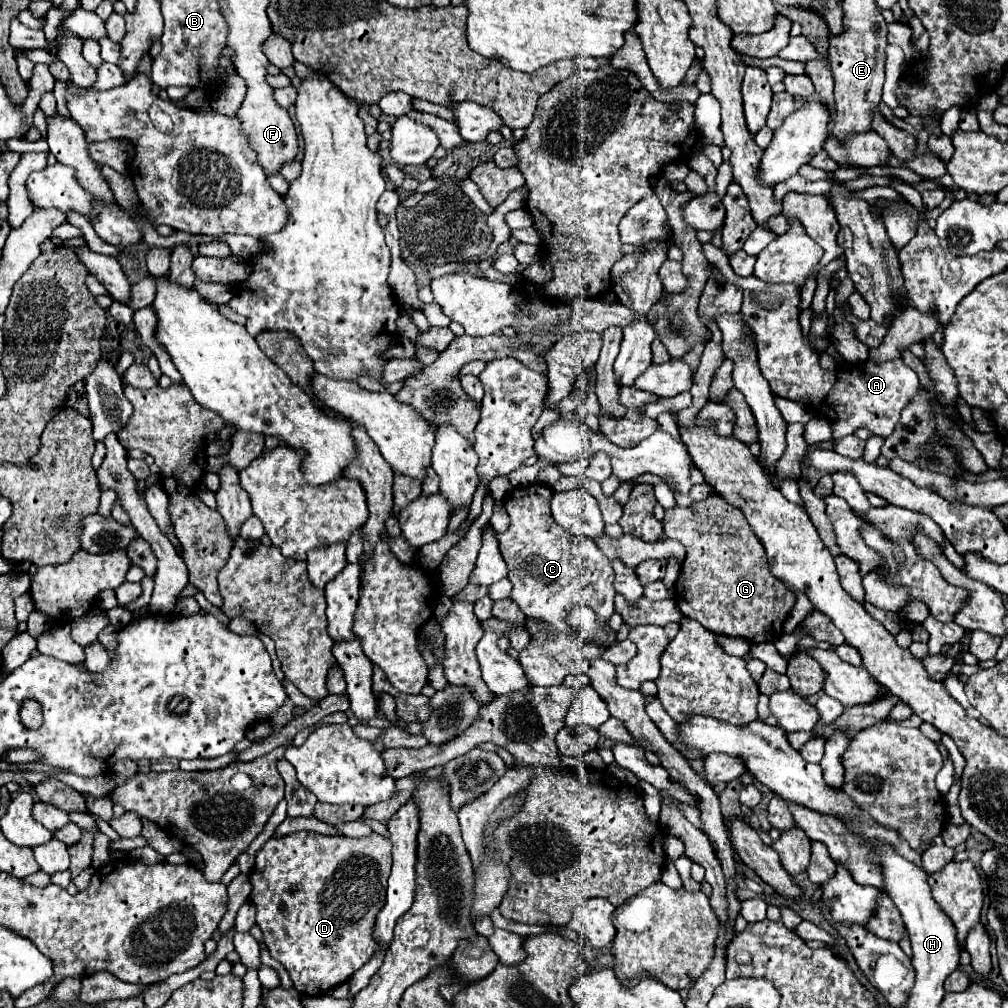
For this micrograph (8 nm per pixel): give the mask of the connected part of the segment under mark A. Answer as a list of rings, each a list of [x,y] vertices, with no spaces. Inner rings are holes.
[[[754,275],[744,279],[752,281],[746,281],[742,287],[744,301],[740,313],[754,331],[760,369],[770,383],[770,391],[776,397],[806,405],[814,415],[826,417],[832,427],[832,439],[852,435],[858,427],[866,427],[874,435],[888,437],[900,419],[900,411],[920,387],[918,375],[902,359],[884,363],[864,361],[862,365],[852,365],[852,369],[840,367],[834,371],[824,371],[820,367],[818,353],[802,337],[802,327],[798,321],[800,295],[796,285],[768,285]]]

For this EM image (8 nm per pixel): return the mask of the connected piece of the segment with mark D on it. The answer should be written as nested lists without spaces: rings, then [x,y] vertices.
[[[298,831],[298,833],[290,833],[286,837],[268,839],[264,843],[264,847],[256,853],[256,865],[254,865],[252,873],[248,875],[250,885],[252,885],[250,903],[256,907],[256,923],[264,933],[264,941],[266,941],[270,955],[274,955],[286,967],[286,971],[294,983],[294,989],[298,989],[300,995],[328,993],[332,987],[346,983],[354,975],[354,971],[358,971],[374,955],[376,943],[372,941],[372,925],[376,921],[376,913],[380,911],[380,905],[384,905],[384,899],[386,899],[386,881],[390,877],[390,867],[392,867],[390,849],[392,849],[390,839],[386,839],[378,833],[374,833],[370,837],[362,837],[362,839],[352,839],[352,837],[326,837],[326,835],[318,835],[312,831]]]

